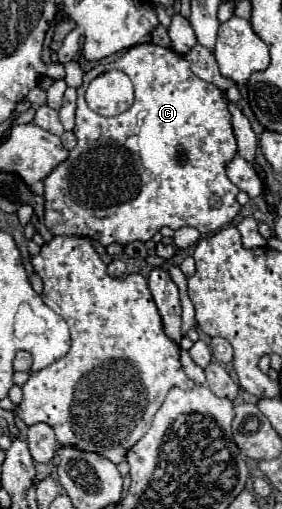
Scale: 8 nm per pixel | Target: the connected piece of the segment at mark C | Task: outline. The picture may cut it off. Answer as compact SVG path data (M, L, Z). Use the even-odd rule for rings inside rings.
M140 44L126 50L124 56L108 64L98 64L86 72L84 84L78 88L74 134L78 140L76 148L70 150L68 158L58 164L54 172L44 180L44 220L52 234L84 238L90 236L102 246L114 242L124 246L134 240L150 240L162 226L172 230L190 226L200 234L210 234L230 224L240 212L240 204L236 200L240 188L232 184L224 172L224 162L232 160L238 152L224 92L192 74L188 62L170 48ZM108 70L122 70L130 76L132 84L138 84L138 98L130 110L112 118L98 116L86 106L84 100L88 84ZM180 150L186 154L184 164L178 164L176 160Z

